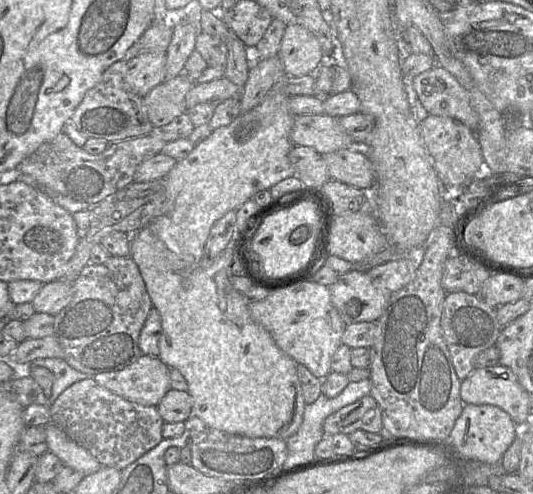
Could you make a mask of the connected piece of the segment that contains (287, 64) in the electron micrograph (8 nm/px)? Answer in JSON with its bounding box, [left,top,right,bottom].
[278,25,323,75]

